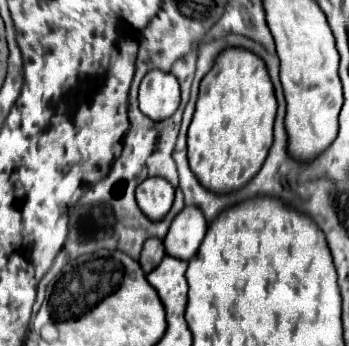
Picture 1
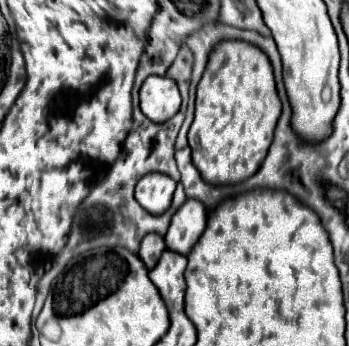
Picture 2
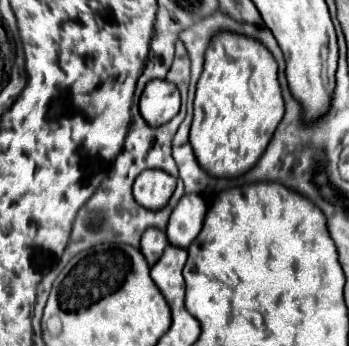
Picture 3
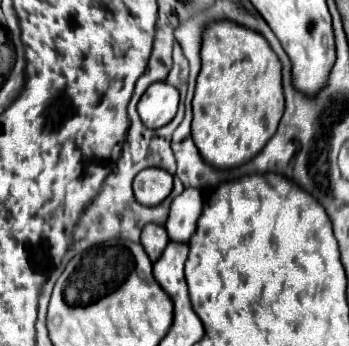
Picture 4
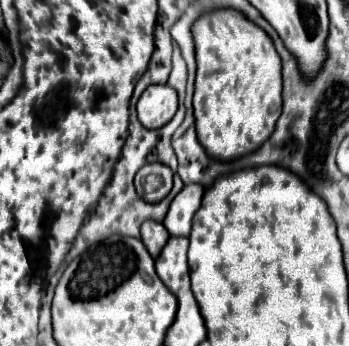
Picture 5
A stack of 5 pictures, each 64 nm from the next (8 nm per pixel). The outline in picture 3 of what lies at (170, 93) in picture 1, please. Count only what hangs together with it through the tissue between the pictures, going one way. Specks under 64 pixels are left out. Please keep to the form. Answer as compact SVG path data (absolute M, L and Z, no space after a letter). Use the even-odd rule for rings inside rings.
M152 80L140 98L140 114L148 126L162 126L180 110L180 92L168 80Z

